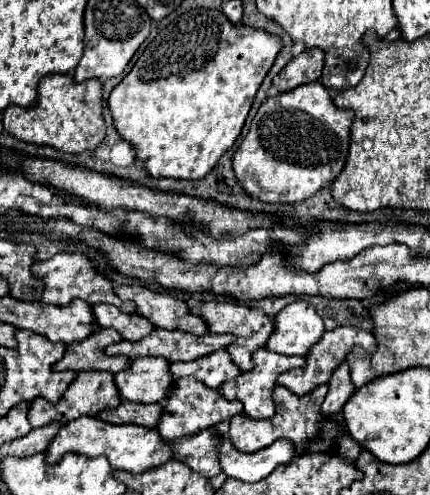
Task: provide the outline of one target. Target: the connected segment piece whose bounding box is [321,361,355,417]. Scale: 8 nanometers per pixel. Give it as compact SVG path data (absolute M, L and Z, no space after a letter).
M343 361L333 371L333 375L329 379L329 391L327 391L327 397L325 397L323 405L321 405L321 413L325 417L331 417L331 415L339 413L343 409L343 405L347 403L347 399L351 397L353 391L355 391L355 385L349 379L349 367Z

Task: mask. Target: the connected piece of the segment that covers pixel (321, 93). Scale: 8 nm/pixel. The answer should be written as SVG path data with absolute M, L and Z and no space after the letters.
M319 81L267 97L253 117L247 137L233 155L233 171L239 185L247 195L269 203L299 203L311 197L321 187L329 185L345 167L351 121L351 111L335 107L331 93Z

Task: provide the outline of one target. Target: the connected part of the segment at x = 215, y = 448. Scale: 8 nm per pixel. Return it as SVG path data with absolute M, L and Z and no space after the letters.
M203 429L187 439L175 439L175 459L187 463L201 475L221 475L223 469L219 463L219 443L221 437L211 429Z

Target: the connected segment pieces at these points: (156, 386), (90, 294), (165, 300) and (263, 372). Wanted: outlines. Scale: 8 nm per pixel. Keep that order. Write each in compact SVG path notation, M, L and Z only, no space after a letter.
M133 359L129 369L113 377L119 395L135 403L161 403L173 383L167 359Z
M61 253L61 255L55 255L47 261L37 261L33 265L33 275L37 279L43 281L45 289L41 293L41 301L43 303L51 303L51 305L67 305L69 301L73 299L83 299L87 301L89 305L97 305L97 303L111 303L119 309L125 309L125 307L131 307L127 303L123 303L115 293L113 293L113 287L111 287L111 281L107 277L103 277L101 273L97 273L91 263L87 261L87 257L83 257L81 253Z
M141 285L115 287L115 293L123 301L133 301L137 305L137 315L151 321L153 327L179 329L195 335L207 333L203 319L197 315L191 315L187 311L187 305L181 299L171 297L169 293L155 293Z
M257 349L253 353L253 363L255 367L251 371L245 371L241 373L237 379L233 381L225 381L219 389L219 393L227 399L239 399L243 403L243 413L247 417L253 417L253 419L261 419L261 417L271 417L275 413L275 403L273 403L273 387L275 387L275 381L277 381L277 375L283 373L283 371L289 371L293 367L303 367L305 363L305 357L287 357L287 355L279 355L279 353L273 353L269 349Z

